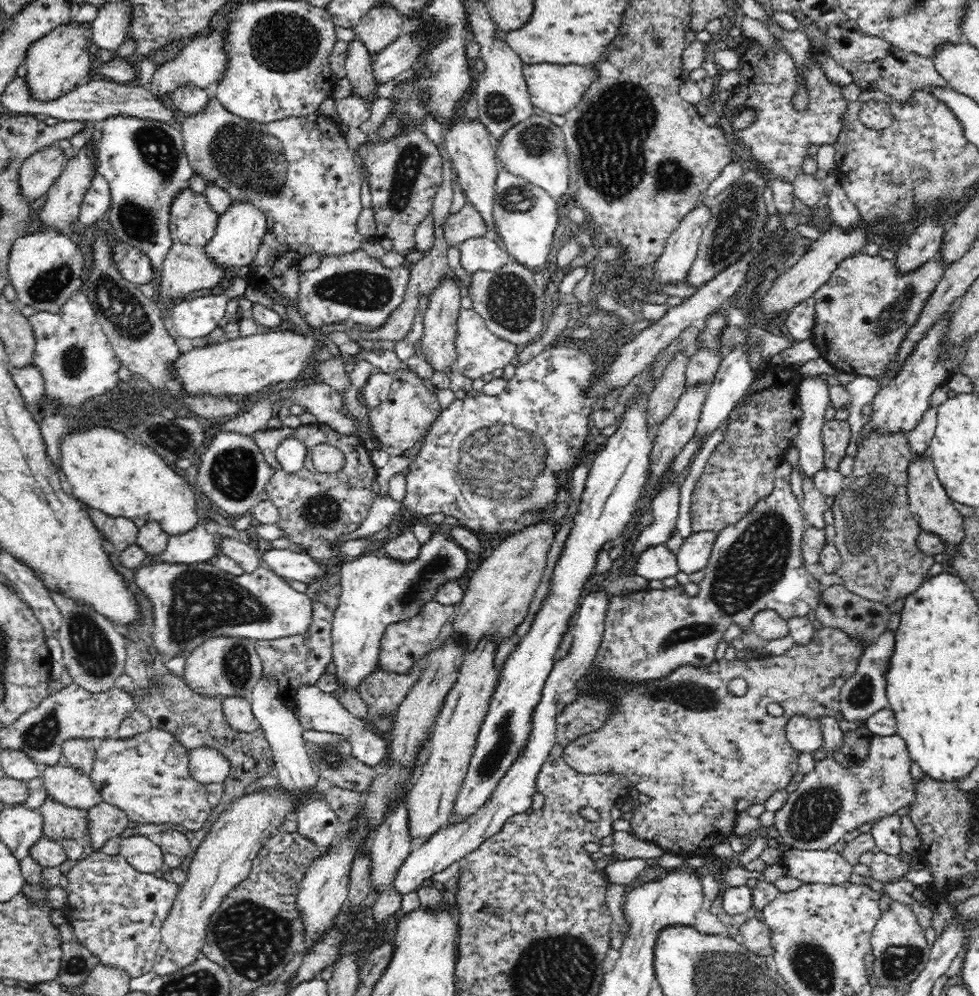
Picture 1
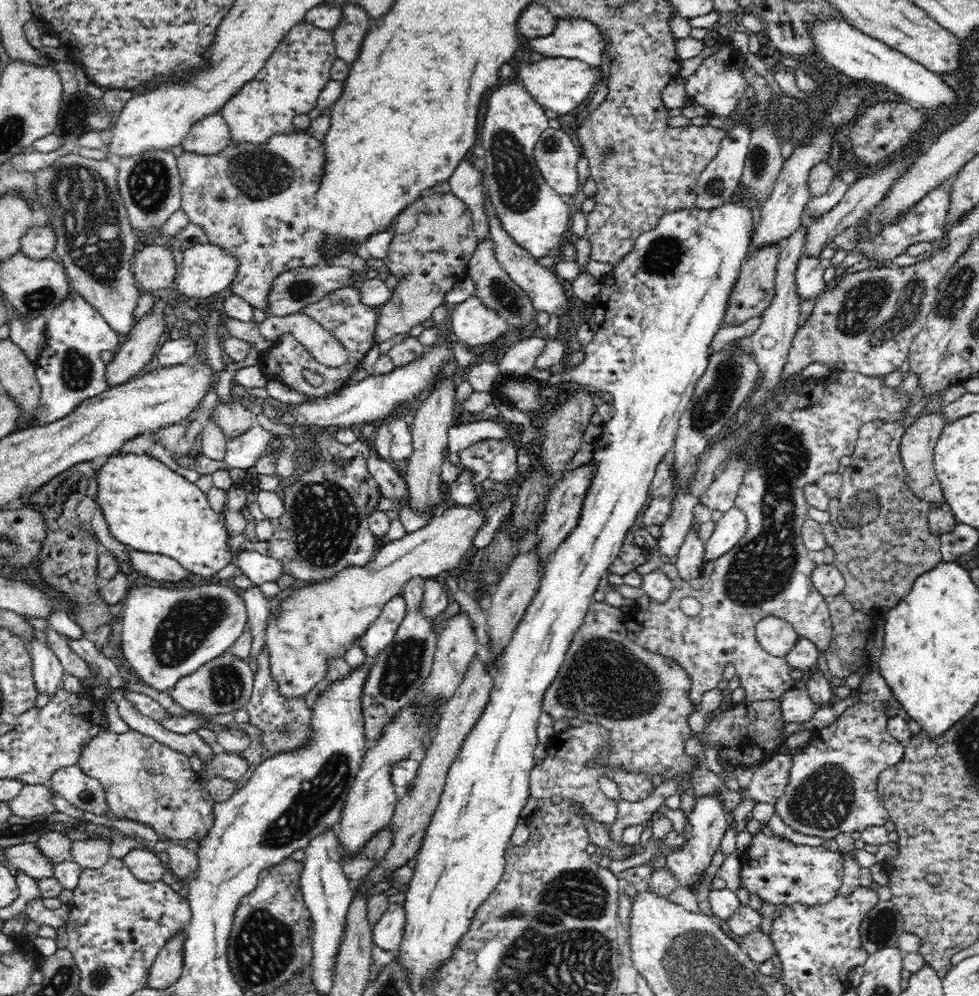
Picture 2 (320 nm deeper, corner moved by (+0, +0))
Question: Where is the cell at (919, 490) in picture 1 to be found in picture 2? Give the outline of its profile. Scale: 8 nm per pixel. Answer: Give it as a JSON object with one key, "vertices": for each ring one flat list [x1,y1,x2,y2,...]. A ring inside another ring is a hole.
{"vertices":[[942,410,919,416,916,421,907,428,901,438,901,461,905,470,905,481,916,497,926,501,931,506,940,508,945,502,936,471,934,470,934,448,948,419,942,415]]}

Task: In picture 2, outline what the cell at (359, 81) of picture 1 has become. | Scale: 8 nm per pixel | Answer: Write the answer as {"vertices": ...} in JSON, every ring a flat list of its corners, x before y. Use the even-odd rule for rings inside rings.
{"vertices":[[344,4,340,7,343,17,333,29,335,51,338,59,351,64,358,60,373,21,360,5]]}

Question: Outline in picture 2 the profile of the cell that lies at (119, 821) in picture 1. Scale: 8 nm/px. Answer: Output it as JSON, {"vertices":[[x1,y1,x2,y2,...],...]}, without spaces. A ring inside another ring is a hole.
{"vertices":[[105,838,72,841,71,859,78,863,82,869,102,867,111,858,111,842,112,840,105,840]]}

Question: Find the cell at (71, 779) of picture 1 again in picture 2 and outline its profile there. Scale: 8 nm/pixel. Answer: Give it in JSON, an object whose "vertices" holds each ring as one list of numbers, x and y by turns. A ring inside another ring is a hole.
{"vertices":[[25,785,19,796,16,796,10,803,11,814,20,818,30,818,52,814,56,811,51,802,54,791,49,786]]}

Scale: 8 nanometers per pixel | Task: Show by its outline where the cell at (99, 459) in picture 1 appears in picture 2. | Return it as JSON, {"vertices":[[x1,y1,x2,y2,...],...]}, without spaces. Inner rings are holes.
{"vertices":[[128,453,109,455,106,463,96,472,97,500,109,526,109,532,116,540,129,549,156,554,165,554,177,560,192,575,202,576,205,580,216,579,216,574,228,562,234,562,240,570,250,577,253,584,276,582,284,574,283,563,271,555,262,555,258,551,237,550,234,536,228,534,225,518,212,510,207,494,200,491,194,483,172,471,167,465,150,454]]}

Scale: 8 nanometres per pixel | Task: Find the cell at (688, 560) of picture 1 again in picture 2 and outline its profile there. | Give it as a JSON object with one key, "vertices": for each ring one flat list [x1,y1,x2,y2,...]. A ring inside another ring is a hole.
{"vertices":[[735,506,727,510,716,523,708,542,704,543,706,561,720,558,720,555,732,550,744,535,747,518,745,513]]}

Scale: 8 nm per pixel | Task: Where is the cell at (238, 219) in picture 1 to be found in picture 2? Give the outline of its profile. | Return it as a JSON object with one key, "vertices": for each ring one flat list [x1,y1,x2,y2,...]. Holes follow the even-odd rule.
{"vertices":[[205,243,183,251,184,260,180,264,182,268,179,269,180,278,176,280,176,284,181,294,189,299,210,299,234,282,240,266,239,256,231,254,221,244]]}

